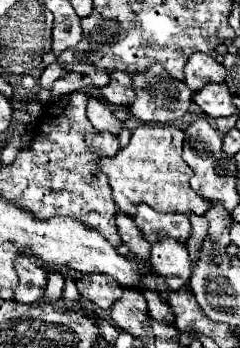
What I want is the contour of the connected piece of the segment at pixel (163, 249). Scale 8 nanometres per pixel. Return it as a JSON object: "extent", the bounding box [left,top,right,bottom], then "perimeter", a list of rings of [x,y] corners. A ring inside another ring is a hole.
{"extent":[151,238,191,290],"perimeter":[[[165,238],[151,248],[151,266],[165,278],[171,290],[187,286],[191,276],[191,260],[187,244],[179,244],[173,238]]]}

